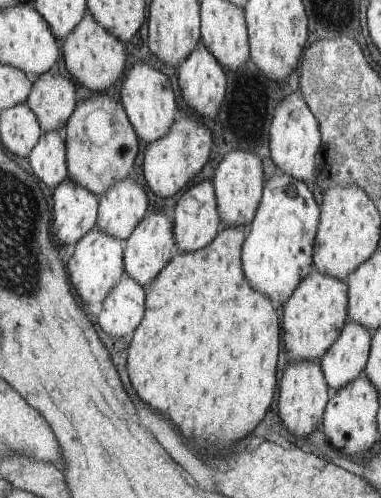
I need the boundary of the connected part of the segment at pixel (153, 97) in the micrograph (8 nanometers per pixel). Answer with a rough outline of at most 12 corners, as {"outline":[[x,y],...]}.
{"outline":[[145,63],[120,95],[148,145],[179,119],[169,77]]}

